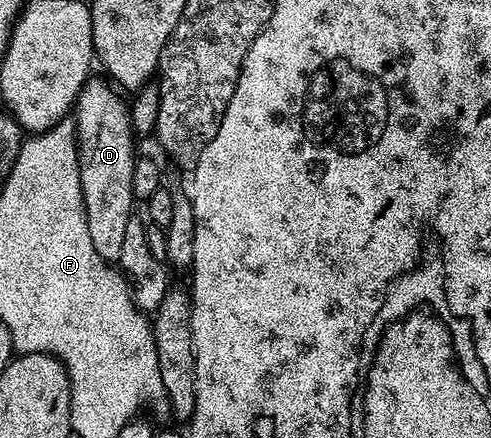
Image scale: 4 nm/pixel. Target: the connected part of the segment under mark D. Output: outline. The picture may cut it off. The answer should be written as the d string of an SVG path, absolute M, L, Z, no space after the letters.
M91 76L83 84L72 111L74 129L78 131L78 167L88 236L92 239L92 248L96 248L96 256L107 264L117 264L120 260L124 231L136 207L132 192L136 135L130 126L127 103L122 103L121 97L123 95L105 77Z

